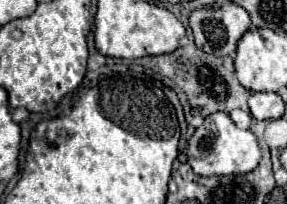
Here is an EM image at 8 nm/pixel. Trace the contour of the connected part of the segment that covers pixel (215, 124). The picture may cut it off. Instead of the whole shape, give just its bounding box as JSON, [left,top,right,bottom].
[187,112,261,176]

